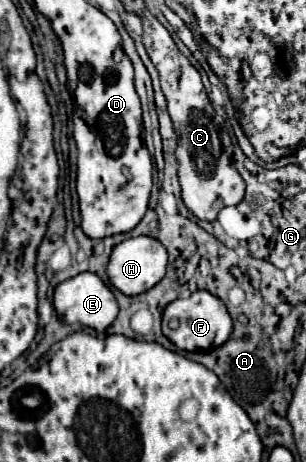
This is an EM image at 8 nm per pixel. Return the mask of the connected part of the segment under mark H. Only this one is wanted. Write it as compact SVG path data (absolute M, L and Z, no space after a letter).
M133 237L133 239L119 243L113 249L111 261L107 265L107 275L109 275L111 283L123 295L139 295L139 293L149 291L153 285L157 285L163 279L165 267L167 267L167 251L157 239L153 239L153 237Z

